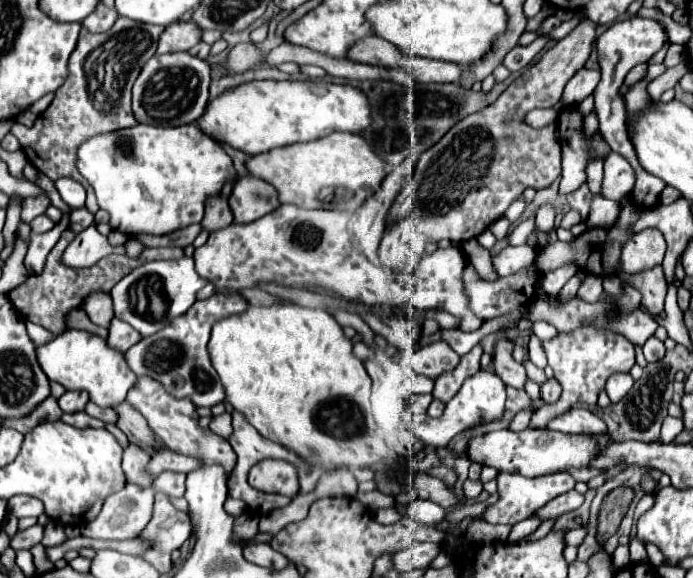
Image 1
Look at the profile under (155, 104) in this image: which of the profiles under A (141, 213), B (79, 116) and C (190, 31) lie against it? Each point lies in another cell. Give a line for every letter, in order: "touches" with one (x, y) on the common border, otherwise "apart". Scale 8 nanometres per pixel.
A: touches (166, 126)
B: touches (131, 90)
C: touches (172, 52)

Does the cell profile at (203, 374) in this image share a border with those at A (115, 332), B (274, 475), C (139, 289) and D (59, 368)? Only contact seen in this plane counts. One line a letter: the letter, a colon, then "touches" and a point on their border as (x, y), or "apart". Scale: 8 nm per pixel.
A: touches (133, 345)
B: apart
C: touches (171, 321)
D: touches (129, 367)

